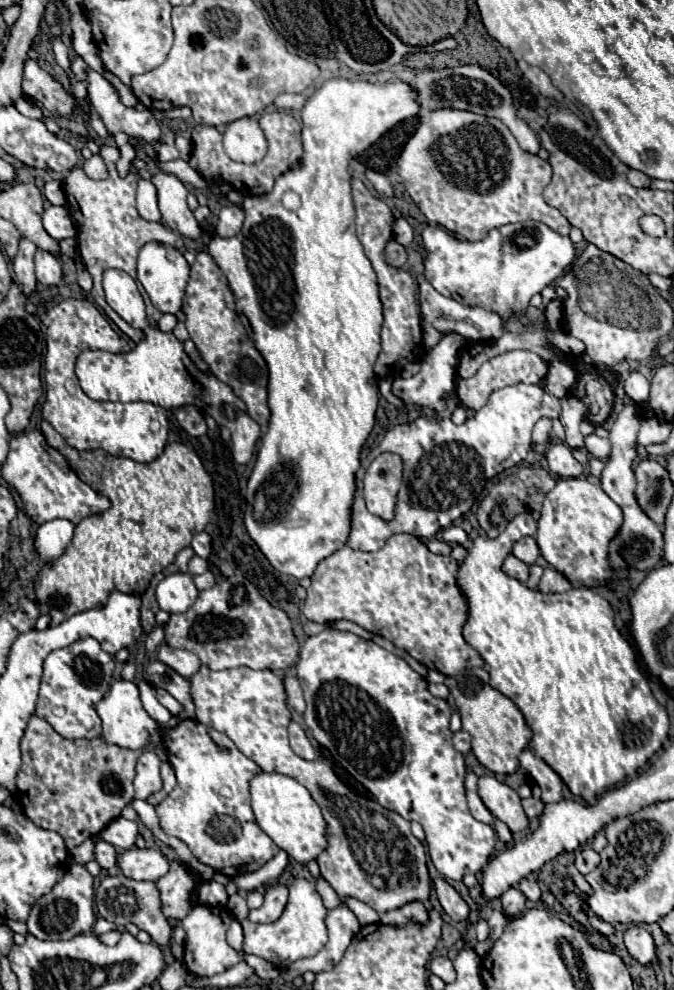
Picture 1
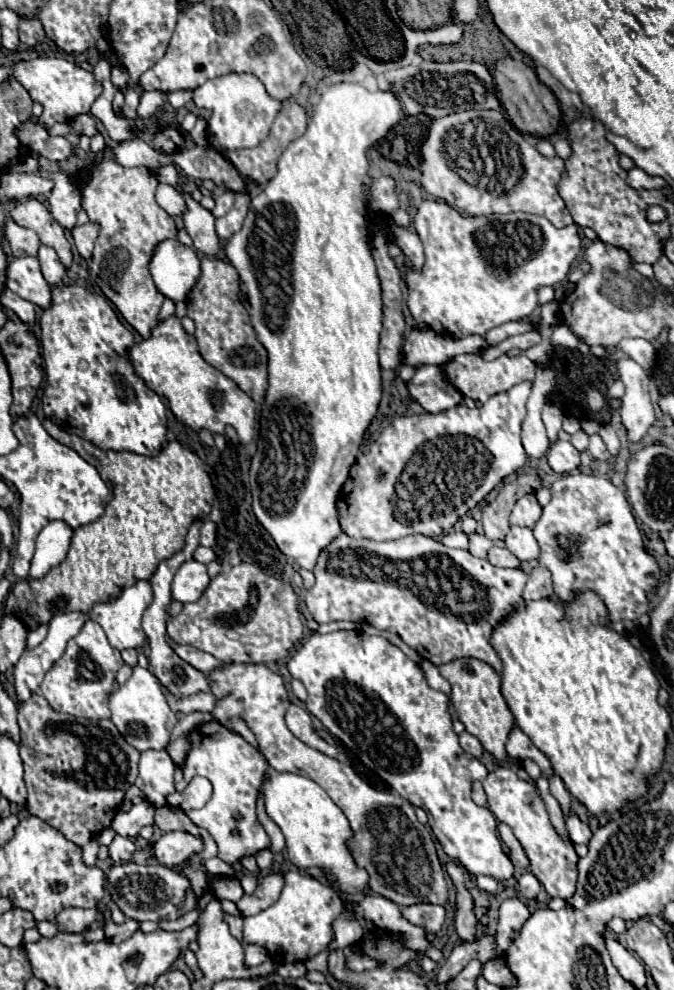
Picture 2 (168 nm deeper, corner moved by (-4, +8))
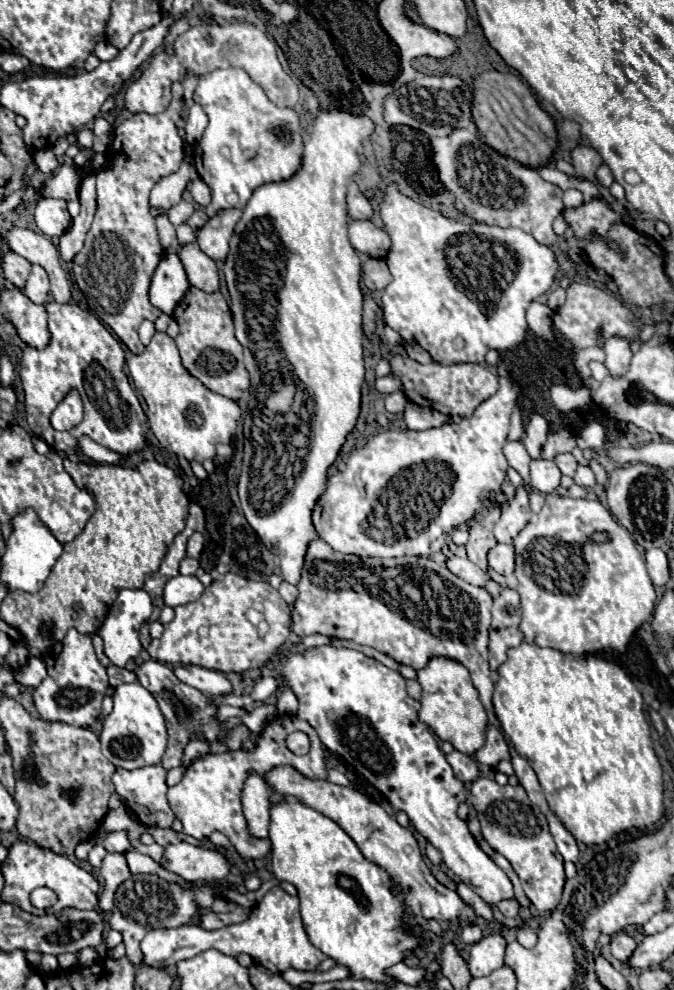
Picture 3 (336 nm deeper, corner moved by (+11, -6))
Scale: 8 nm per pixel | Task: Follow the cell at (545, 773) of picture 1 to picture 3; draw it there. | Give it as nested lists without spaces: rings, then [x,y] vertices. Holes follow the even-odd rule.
[[[488,724],[488,728],[486,728],[486,742],[474,756],[476,756],[478,762],[482,762],[486,766],[492,766],[492,768],[496,768],[500,760],[510,760],[510,752],[508,752],[508,746],[504,742],[502,732]]]

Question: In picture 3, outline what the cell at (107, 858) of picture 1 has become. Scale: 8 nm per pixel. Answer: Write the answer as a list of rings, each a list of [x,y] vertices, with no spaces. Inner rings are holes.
[[[106,854],[106,858],[102,860],[100,874],[104,876],[104,882],[106,882],[104,890],[102,890],[102,896],[100,896],[100,910],[108,912],[112,908],[116,888],[124,880],[128,880],[132,874],[130,874],[130,868],[128,868],[126,858],[122,854]]]

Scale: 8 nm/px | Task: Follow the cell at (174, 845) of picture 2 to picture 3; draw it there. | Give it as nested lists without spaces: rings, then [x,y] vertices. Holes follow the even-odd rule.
[[[188,842],[166,846],[162,866],[188,882],[210,882],[228,876],[232,864],[216,848],[192,846]]]

